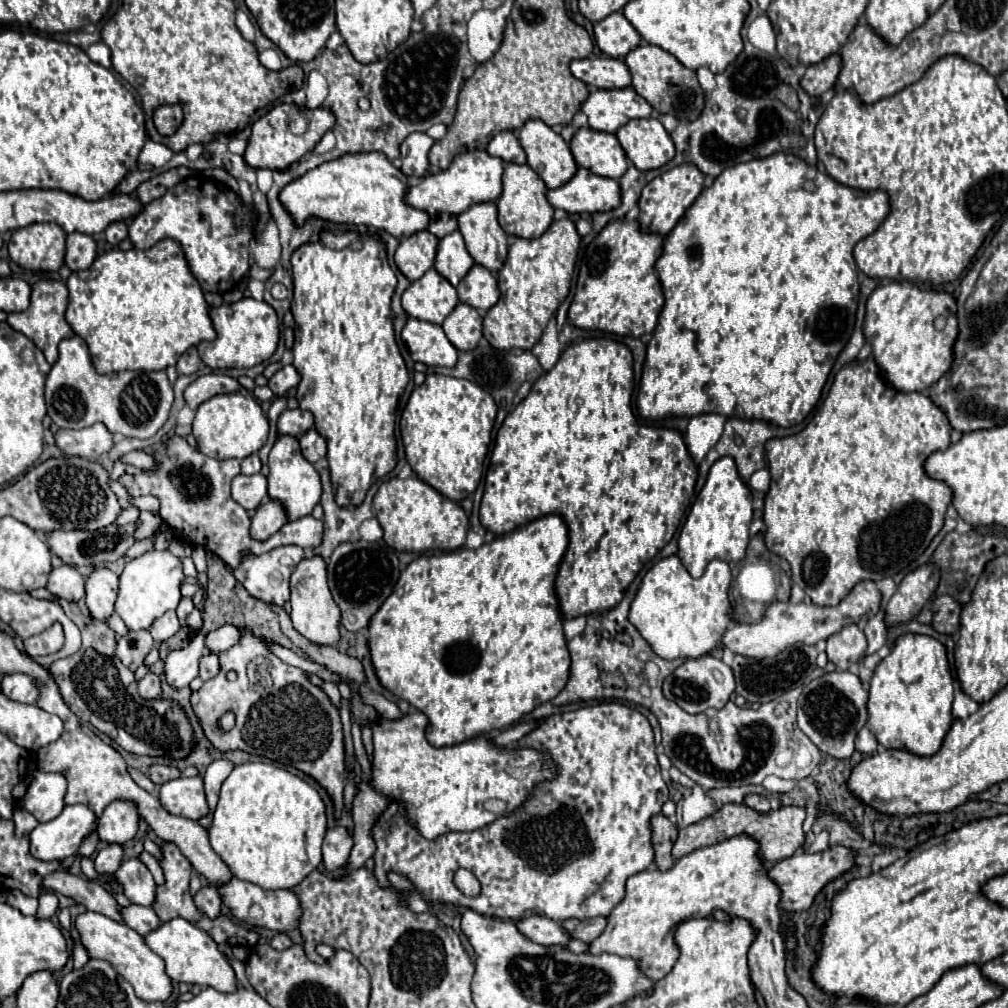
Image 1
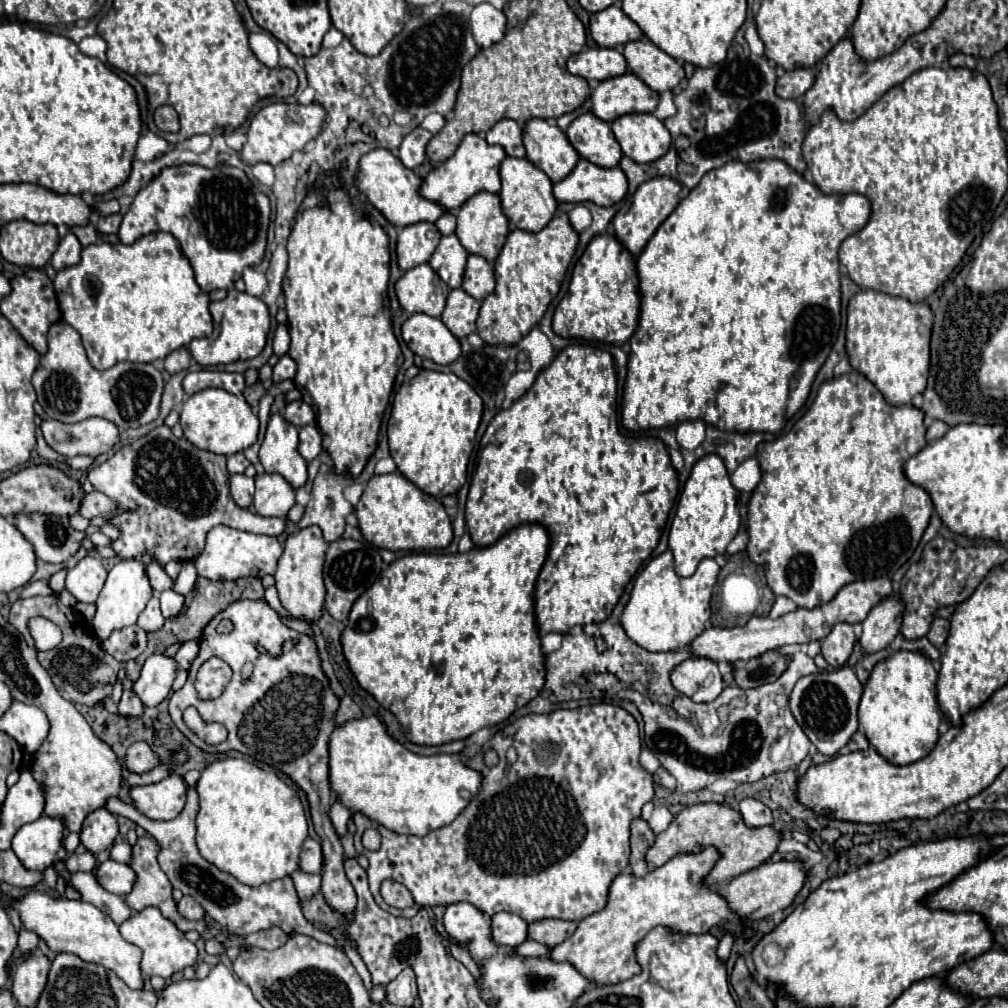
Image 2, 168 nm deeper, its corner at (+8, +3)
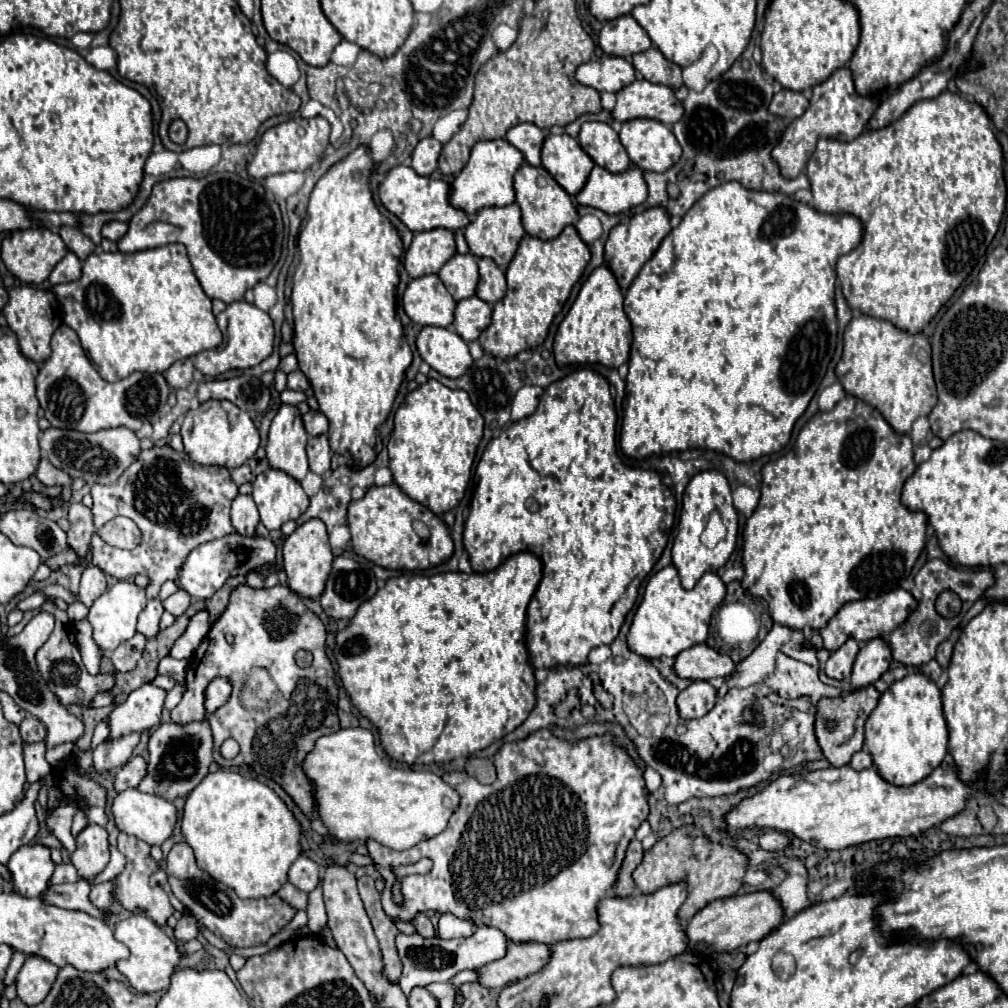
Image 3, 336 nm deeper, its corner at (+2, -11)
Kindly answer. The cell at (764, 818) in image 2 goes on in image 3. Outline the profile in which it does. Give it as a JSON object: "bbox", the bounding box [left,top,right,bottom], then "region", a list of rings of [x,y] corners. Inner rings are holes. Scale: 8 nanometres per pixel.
{"bbox":[760,830,790,852],"region":[[[762,830],[760,832],[760,848],[768,850],[768,852],[778,852],[784,850],[790,844],[790,840],[776,830]]]}

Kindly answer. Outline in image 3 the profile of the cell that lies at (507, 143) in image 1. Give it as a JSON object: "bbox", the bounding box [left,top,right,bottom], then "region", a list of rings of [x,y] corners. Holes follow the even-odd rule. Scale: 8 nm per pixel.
{"bbox":[506,122,544,166],"region":[[[530,122],[516,124],[506,132],[506,140],[522,152],[524,160],[530,166],[540,166],[540,148],[544,142],[544,132],[540,128]]]}

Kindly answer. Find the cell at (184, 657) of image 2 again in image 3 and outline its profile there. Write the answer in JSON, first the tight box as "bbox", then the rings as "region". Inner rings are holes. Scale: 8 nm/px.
{"bbox":[158,656,190,684],"region":[[[166,656],[164,660],[160,660],[160,666],[158,666],[158,674],[168,674],[172,676],[176,682],[184,684],[186,680],[186,670],[188,670],[188,662],[190,660],[176,660],[172,656]]]}

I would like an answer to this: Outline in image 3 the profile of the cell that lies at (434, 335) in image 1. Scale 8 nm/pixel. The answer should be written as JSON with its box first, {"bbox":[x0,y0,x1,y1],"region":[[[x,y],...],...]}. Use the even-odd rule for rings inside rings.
{"bbox":[416,326,472,378],"region":[[[424,326],[416,338],[416,348],[426,364],[448,378],[460,378],[472,366],[468,344],[448,328]]]}

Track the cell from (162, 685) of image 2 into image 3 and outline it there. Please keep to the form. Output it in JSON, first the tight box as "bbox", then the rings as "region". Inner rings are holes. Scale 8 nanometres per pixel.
{"bbox":[108,682,168,738],"region":[[[152,682],[142,684],[138,690],[134,690],[128,700],[118,704],[116,710],[108,716],[110,738],[158,726],[166,694],[168,692],[164,688],[158,688]]]}

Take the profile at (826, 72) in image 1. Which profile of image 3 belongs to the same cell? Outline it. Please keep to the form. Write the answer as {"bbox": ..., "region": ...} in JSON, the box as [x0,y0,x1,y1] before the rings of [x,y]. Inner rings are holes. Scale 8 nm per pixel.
{"bbox":[770,90,808,120],"region":[[[782,90],[774,94],[770,104],[770,112],[786,120],[794,120],[802,116],[806,108],[808,108],[808,98],[802,92],[794,92],[794,90]]]}

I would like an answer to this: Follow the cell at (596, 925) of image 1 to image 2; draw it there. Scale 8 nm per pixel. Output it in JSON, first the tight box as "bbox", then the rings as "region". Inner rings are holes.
{"bbox":[528,920,576,946],"region":[[[538,920],[528,924],[528,940],[546,944],[546,946],[556,946],[564,942],[572,932],[576,930],[576,922],[566,922],[566,920]]]}

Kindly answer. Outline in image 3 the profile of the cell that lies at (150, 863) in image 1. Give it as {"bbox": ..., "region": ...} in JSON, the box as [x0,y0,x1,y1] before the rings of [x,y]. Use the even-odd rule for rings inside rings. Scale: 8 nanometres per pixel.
{"bbox":[94,848,126,884],"region":[[[112,848],[110,852],[112,852],[112,858],[110,858],[108,866],[104,868],[104,872],[100,872],[100,874],[96,876],[94,884],[96,884],[96,882],[114,880],[114,878],[118,878],[118,876],[122,874],[122,870],[124,870],[124,866],[126,866],[126,860],[124,860],[124,856],[122,856],[122,854],[120,854],[116,848]]]}

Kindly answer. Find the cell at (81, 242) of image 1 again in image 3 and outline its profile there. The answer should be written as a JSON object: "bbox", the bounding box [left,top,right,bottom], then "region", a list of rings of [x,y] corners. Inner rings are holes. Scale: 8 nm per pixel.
{"bbox":[50,252,82,286],"region":[[[68,252],[58,264],[56,268],[52,270],[50,274],[50,282],[52,286],[56,284],[66,284],[66,282],[72,282],[72,280],[78,280],[82,276],[82,262],[78,260],[78,256],[74,252]]]}

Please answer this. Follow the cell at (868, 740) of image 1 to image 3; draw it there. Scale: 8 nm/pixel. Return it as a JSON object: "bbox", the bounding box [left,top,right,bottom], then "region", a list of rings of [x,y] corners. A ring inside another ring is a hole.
{"bbox":[850,748,874,770],"region":[[[864,748],[864,750],[860,750],[860,752],[856,752],[854,756],[852,756],[852,762],[850,762],[850,766],[852,768],[856,768],[856,770],[864,770],[864,768],[872,768],[874,766],[874,762],[872,762],[872,756],[870,756],[870,752]]]}

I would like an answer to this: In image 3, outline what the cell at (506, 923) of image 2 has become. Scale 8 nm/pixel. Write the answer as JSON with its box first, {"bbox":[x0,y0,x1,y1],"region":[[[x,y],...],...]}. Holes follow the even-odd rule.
{"bbox":[396,926,510,996],"region":[[[480,926],[470,938],[460,938],[460,940],[440,940],[438,936],[424,940],[420,934],[414,936],[396,936],[396,946],[404,964],[402,978],[400,978],[400,988],[406,996],[410,996],[414,986],[428,986],[432,982],[448,982],[454,974],[466,970],[466,968],[482,968],[494,960],[500,960],[508,952],[510,940],[500,932],[498,928],[492,926]]]}

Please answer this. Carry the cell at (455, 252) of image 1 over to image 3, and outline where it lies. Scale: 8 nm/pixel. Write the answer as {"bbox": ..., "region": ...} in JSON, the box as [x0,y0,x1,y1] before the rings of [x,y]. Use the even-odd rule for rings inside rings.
{"bbox":[438,254,478,300],"region":[[[454,254],[438,272],[452,298],[464,300],[474,296],[478,284],[478,266],[472,254]]]}

